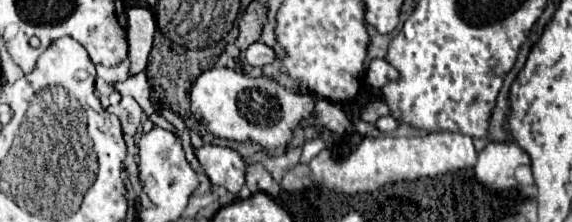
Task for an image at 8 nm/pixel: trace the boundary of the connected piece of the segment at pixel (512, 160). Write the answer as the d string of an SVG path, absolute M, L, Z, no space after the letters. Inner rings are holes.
M489 142L475 164L475 178L493 192L509 190L515 182L515 168L529 164L529 156L517 144Z

